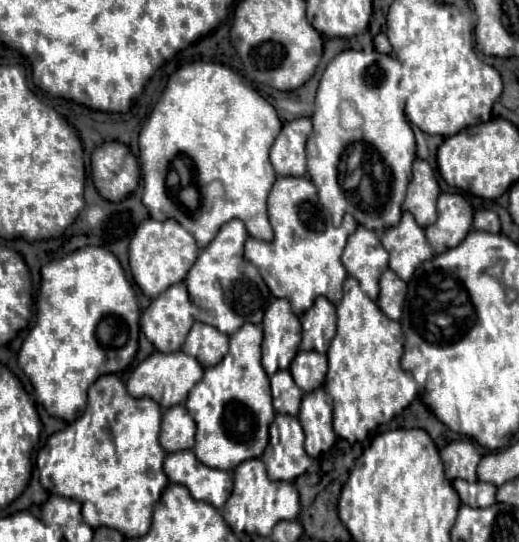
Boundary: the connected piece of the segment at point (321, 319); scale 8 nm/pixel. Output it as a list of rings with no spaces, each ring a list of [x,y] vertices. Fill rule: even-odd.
[[[324,296],[316,298],[312,308],[300,316],[302,322],[302,350],[326,352],[336,332],[336,308]]]

